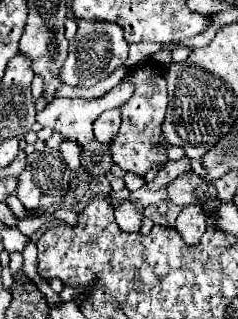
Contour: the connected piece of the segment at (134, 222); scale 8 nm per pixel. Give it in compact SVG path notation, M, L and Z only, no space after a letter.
M121 201L115 207L115 219L117 225L127 231L127 233L135 233L141 229L141 221L143 221L143 213L131 203L131 201Z

